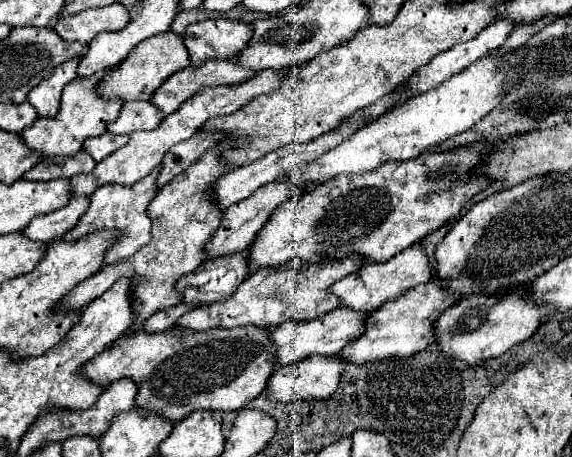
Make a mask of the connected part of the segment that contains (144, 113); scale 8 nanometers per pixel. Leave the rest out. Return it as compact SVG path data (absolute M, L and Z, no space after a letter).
M142 100L124 102L118 118L106 126L112 134L132 134L138 130L154 130L162 122L162 114L150 104Z

